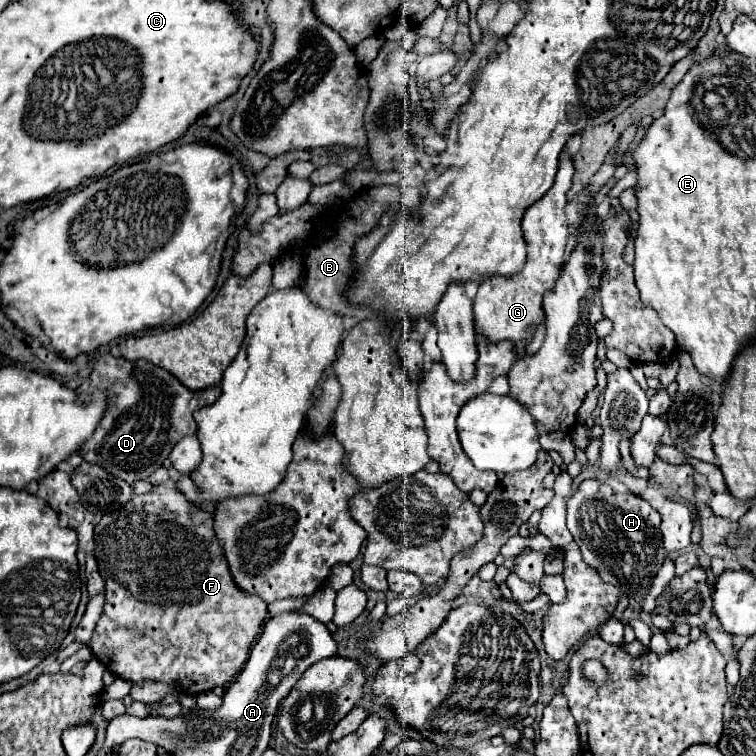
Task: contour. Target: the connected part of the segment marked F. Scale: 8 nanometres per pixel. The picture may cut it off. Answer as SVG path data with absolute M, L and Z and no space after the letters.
M155 486L149 494L135 496L131 504L99 520L93 554L105 580L107 602L89 648L109 672L127 682L175 682L181 692L195 696L215 686L229 688L235 682L267 618L267 604L237 588L213 530L211 512L191 504L177 486Z

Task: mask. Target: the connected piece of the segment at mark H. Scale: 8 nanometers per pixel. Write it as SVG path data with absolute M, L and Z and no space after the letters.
M613 476L583 480L567 500L567 528L581 548L583 560L597 568L607 584L619 586L625 596L645 596L667 558L659 526L661 514Z

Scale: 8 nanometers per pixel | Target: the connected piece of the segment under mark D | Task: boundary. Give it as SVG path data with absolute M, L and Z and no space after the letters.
M103 354L77 392L107 390L109 406L99 422L93 438L79 450L83 458L91 464L103 466L109 474L129 480L145 480L151 472L163 466L171 448L185 436L197 434L197 422L193 412L201 406L213 404L221 396L219 386L209 386L205 390L189 390L171 372L149 364L147 360L129 362L125 358L113 358Z

